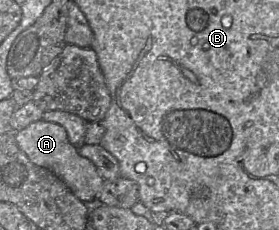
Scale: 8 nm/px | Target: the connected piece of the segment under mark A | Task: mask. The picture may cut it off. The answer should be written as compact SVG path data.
M43 119L32 122L16 133L16 142L32 163L53 172L79 200L87 203L98 198L104 179L95 164L81 156L79 151L69 142L63 126Z

